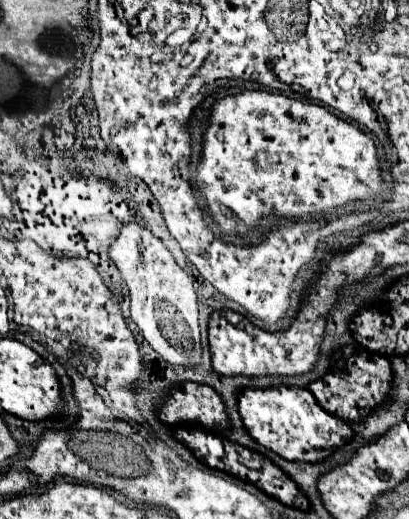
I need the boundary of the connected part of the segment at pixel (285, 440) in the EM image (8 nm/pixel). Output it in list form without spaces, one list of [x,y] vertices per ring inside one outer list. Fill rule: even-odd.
[[[270,387],[270,389],[246,389],[238,397],[238,409],[246,423],[246,429],[254,441],[268,447],[288,461],[322,463],[336,453],[338,447],[354,437],[352,427],[324,411],[310,389],[300,387]]]

